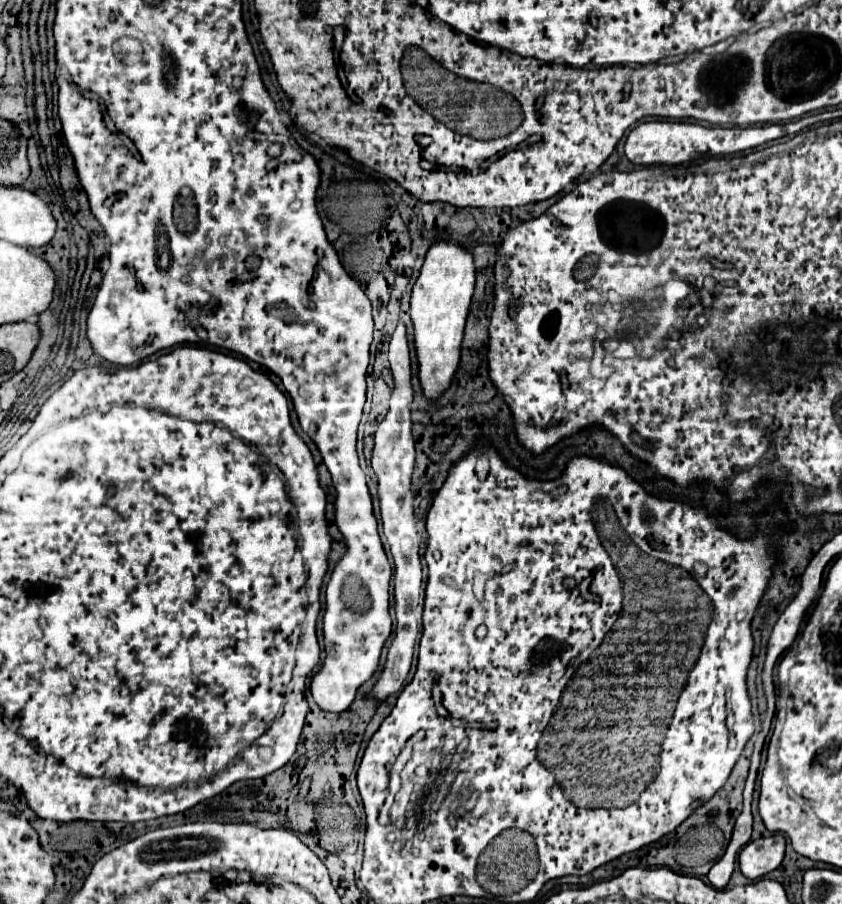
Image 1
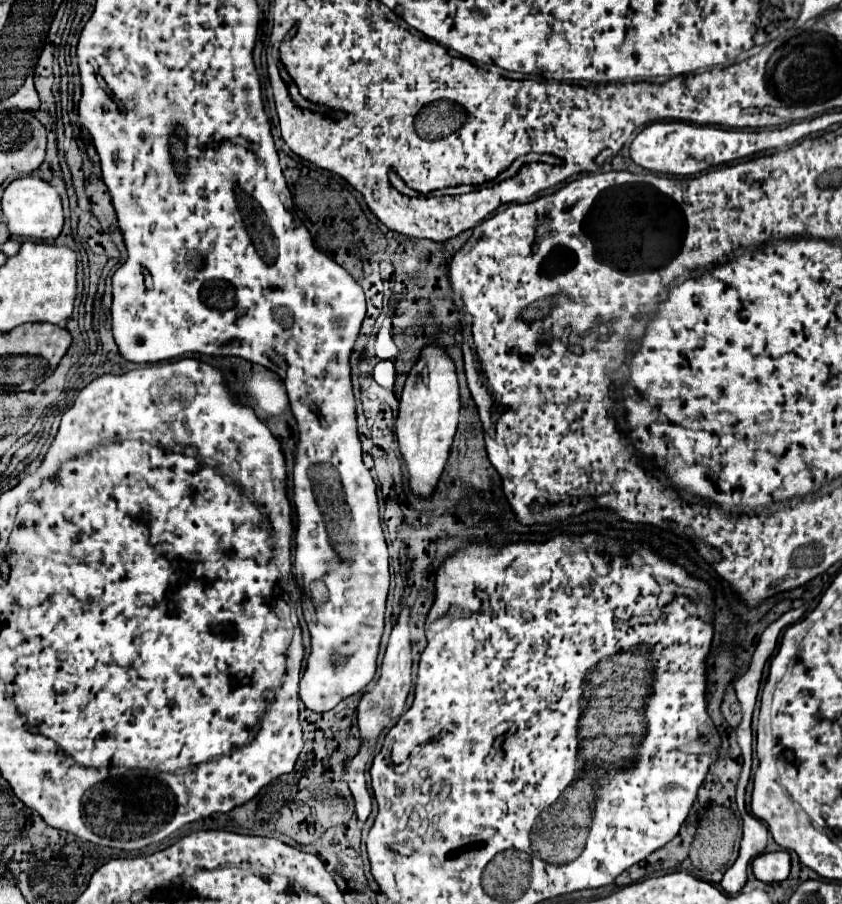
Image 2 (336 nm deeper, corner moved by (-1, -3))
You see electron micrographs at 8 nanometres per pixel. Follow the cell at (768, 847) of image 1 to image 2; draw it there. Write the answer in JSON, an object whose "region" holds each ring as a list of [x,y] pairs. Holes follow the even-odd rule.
{"region":[[[775,851],[775,853],[763,853],[757,859],[753,859],[751,869],[753,875],[759,881],[765,883],[777,883],[789,877],[789,853],[787,851]]]}

